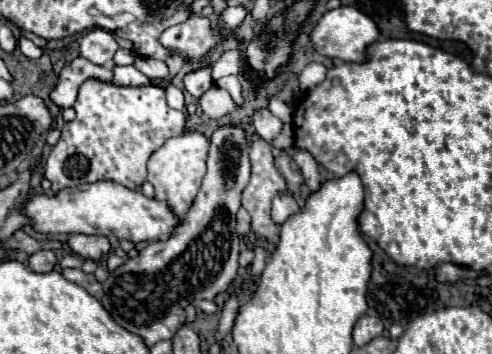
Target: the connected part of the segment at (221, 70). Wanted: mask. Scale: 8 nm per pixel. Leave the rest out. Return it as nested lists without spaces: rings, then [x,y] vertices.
[[[241,49],[223,51],[223,55],[213,65],[213,79],[225,77],[225,75],[237,75],[239,73],[239,59],[241,59]]]

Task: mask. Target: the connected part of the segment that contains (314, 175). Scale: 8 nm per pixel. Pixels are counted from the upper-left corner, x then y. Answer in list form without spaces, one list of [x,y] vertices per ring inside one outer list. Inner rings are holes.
[[[291,147],[291,149],[287,149],[287,153],[289,153],[289,157],[299,165],[299,169],[301,169],[301,173],[303,173],[303,177],[305,177],[307,187],[309,187],[311,191],[315,191],[315,189],[321,185],[319,165],[317,165],[315,157],[313,157],[309,151],[299,149],[299,147]]]

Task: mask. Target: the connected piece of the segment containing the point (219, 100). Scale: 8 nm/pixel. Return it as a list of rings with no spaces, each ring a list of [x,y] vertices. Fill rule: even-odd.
[[[213,85],[209,91],[205,91],[201,97],[199,97],[199,103],[197,103],[211,119],[223,119],[225,115],[235,115],[235,111],[239,109],[235,103],[233,103],[233,99],[231,99],[231,95],[225,91],[225,89],[221,89],[221,87],[217,87],[217,85]]]

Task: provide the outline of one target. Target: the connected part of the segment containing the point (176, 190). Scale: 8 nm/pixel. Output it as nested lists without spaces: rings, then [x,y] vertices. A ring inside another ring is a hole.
[[[185,131],[179,137],[167,139],[147,161],[147,169],[149,169],[147,181],[155,187],[155,197],[161,201],[167,201],[173,207],[173,211],[177,211],[179,217],[183,217],[189,211],[201,187],[201,179],[205,175],[207,145],[209,145],[209,139],[203,133]]]

